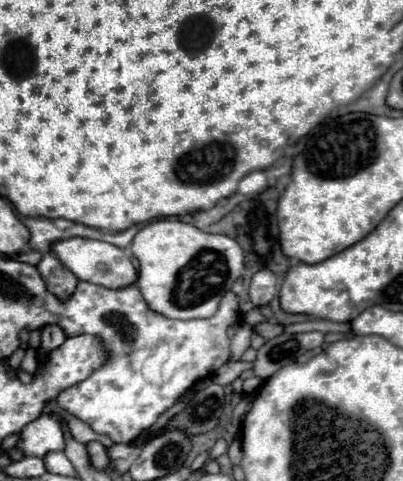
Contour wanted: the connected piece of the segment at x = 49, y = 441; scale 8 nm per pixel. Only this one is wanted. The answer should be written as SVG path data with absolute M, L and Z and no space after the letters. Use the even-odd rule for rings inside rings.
M49 413L37 417L21 431L17 447L25 455L43 457L49 451L63 451L63 425Z

